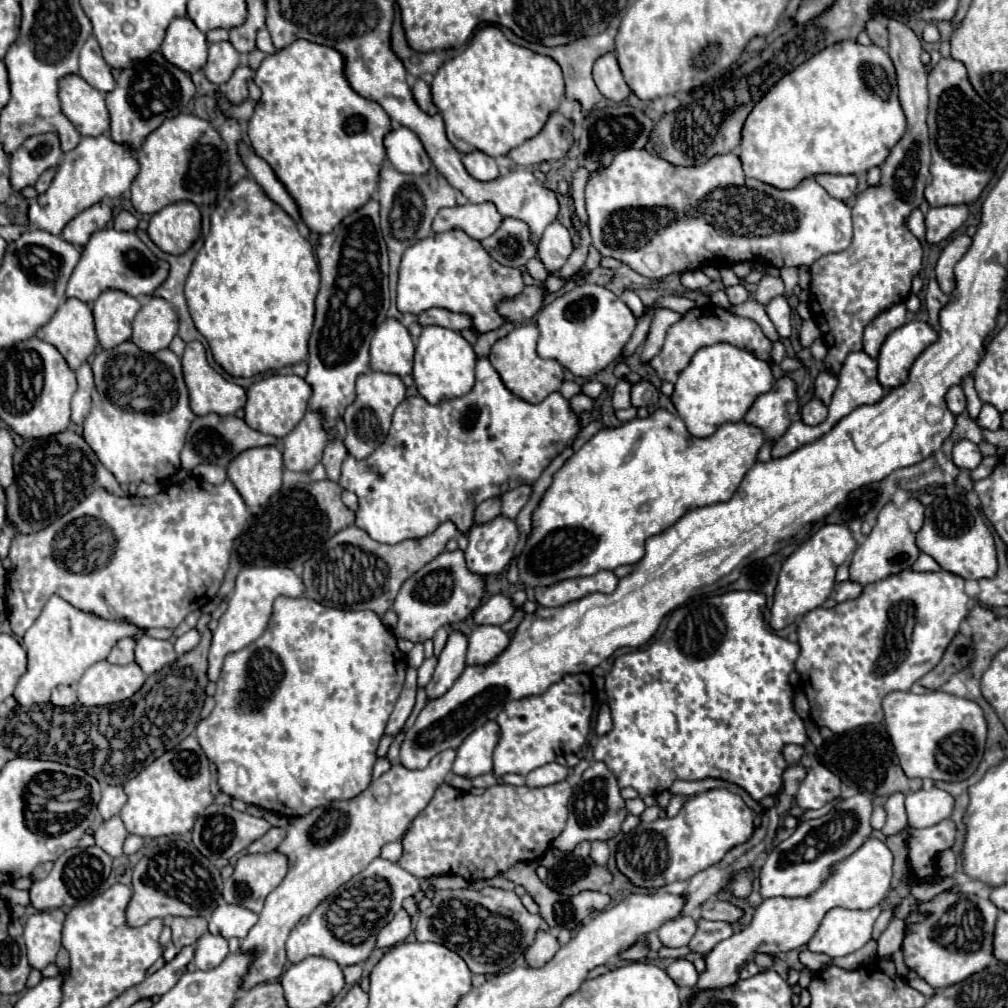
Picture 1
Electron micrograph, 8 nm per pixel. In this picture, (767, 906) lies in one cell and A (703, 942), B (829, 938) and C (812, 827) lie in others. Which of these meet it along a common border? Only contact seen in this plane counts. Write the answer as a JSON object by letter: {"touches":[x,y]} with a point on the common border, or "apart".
{"A":{"touches":[719,942]},"B":{"touches":[843,908]},"C":{"touches":[825,879]}}

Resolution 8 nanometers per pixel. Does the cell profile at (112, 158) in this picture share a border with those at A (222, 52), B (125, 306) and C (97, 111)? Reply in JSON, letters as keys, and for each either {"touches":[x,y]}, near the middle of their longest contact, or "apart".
{"A":"apart","B":"apart","C":{"touches":[94,136]}}

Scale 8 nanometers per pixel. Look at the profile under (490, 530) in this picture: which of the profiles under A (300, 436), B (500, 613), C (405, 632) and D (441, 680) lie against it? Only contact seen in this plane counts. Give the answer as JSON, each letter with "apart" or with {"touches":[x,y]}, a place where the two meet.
{"A":"apart","B":"apart","C":{"touches":[467,567]},"D":"apart"}

